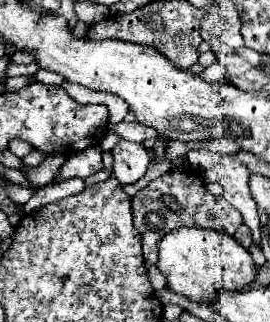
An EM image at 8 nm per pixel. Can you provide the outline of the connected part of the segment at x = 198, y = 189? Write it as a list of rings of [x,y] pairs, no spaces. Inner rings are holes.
[[[192,168],[170,170],[164,176],[152,180],[144,190],[140,190],[132,198],[132,214],[134,214],[134,226],[142,234],[142,250],[144,254],[148,254],[148,258],[156,258],[158,240],[176,228],[182,226],[214,228],[214,230],[224,230],[226,234],[232,236],[236,228],[242,224],[242,214],[226,198],[210,194],[204,186],[204,178]]]

